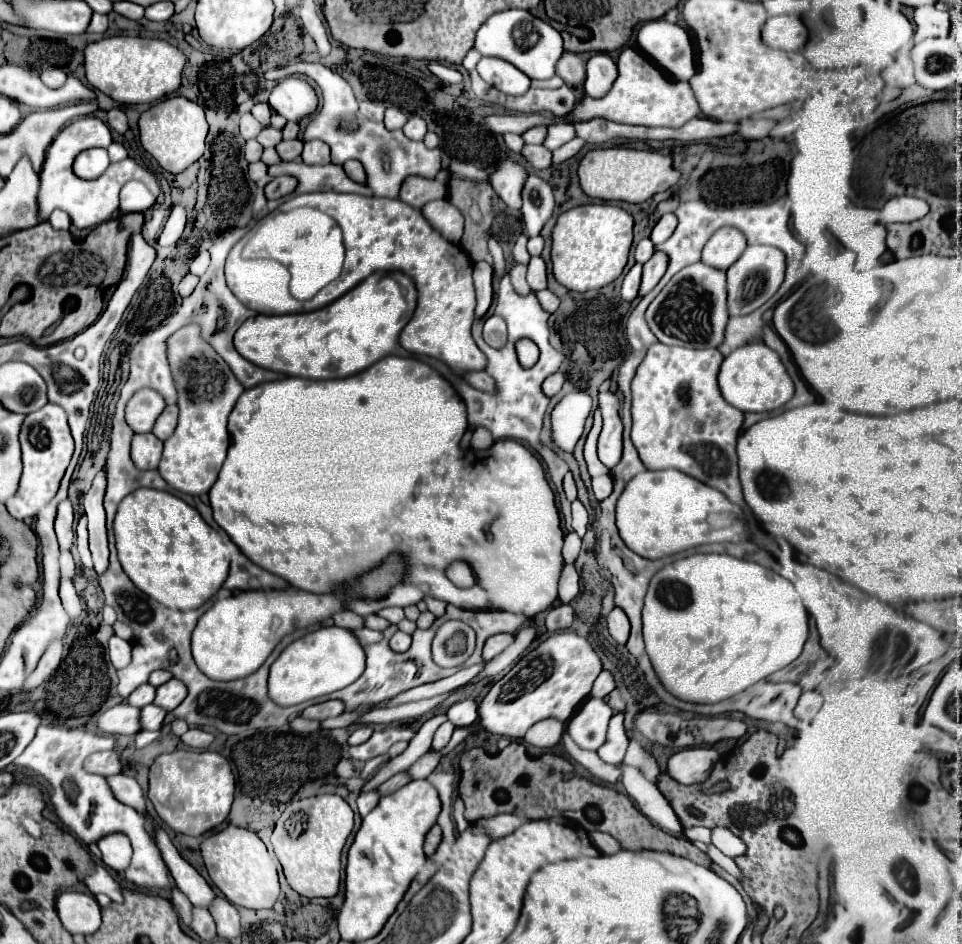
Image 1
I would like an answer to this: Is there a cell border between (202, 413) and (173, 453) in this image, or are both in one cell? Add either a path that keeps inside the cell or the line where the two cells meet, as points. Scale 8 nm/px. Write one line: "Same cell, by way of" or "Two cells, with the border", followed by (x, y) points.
Same cell, by way of (184, 422)

